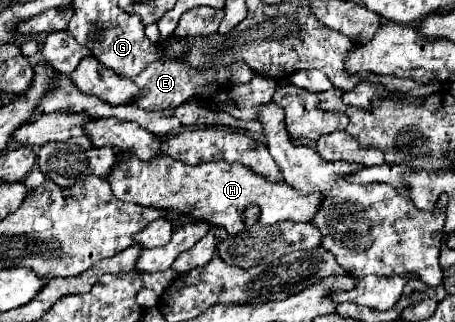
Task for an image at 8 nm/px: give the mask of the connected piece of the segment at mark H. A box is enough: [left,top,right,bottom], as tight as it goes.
[107,156,321,234]

